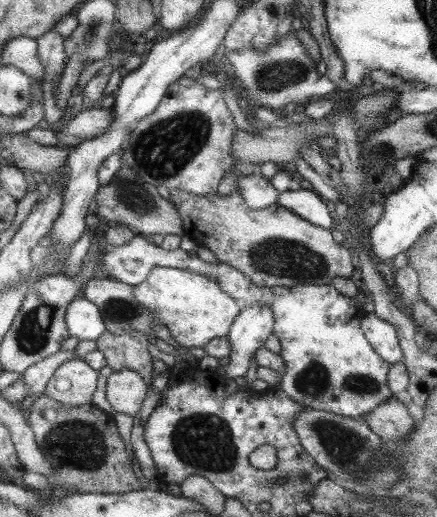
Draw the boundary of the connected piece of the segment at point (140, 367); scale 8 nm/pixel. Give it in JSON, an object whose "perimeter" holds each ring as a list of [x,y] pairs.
{"perimeter":[[[105,330],[95,339],[95,344],[112,371],[130,369],[140,374],[146,383],[153,379],[152,357],[147,351],[149,342],[145,334],[135,330],[111,334]]]}

